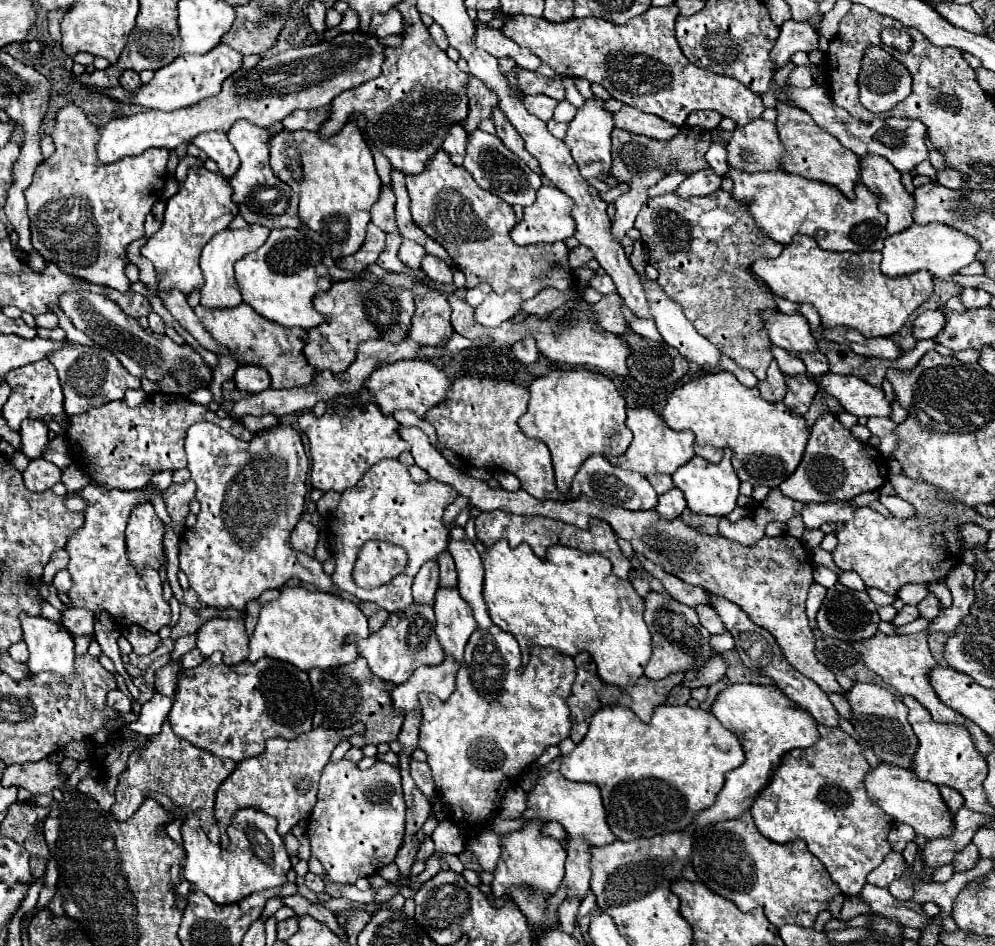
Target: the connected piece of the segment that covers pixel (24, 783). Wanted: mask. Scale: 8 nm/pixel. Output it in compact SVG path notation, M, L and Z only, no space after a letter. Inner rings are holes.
M44 760L28 764L6 766L2 776L2 786L26 788L32 794L52 794L54 788L64 788L66 776L58 772L58 764Z

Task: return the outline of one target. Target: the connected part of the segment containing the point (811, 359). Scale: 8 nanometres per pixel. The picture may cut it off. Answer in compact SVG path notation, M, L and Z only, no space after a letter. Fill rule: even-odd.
M820 352L804 354L804 364L808 368L808 374L814 374L814 376L822 376L822 374L830 372L828 358L824 358L824 354L820 354Z

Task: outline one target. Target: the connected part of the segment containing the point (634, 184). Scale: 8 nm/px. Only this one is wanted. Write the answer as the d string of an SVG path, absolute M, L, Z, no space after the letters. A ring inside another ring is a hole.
M648 168L642 172L642 176L636 176L630 182L630 192L622 194L614 206L616 206L616 220L612 222L612 234L620 242L626 232L634 226L634 220L642 208L642 204L648 200L646 190L654 186L660 178L664 178L670 170L660 170L660 168Z

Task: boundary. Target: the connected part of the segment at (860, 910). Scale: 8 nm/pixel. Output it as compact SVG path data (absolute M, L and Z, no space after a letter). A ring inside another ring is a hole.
M850 896L850 898L846 898L846 902L844 902L842 910L840 910L840 920L848 922L848 920L852 920L854 916L868 914L868 912L870 912L870 910L868 910L868 906L864 906L864 904L860 902L860 898L854 898L854 896Z

